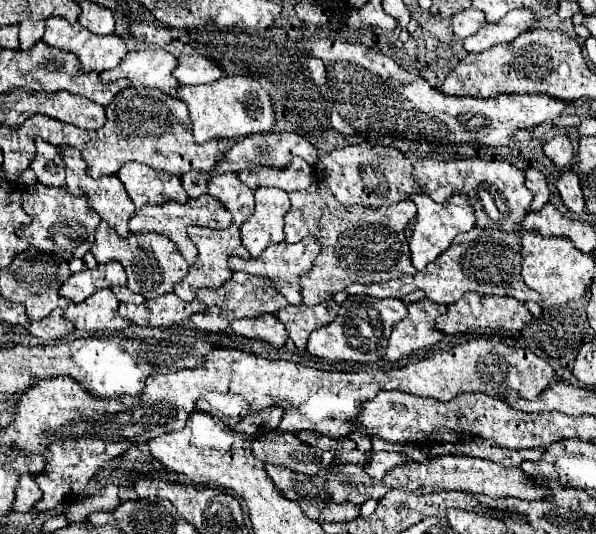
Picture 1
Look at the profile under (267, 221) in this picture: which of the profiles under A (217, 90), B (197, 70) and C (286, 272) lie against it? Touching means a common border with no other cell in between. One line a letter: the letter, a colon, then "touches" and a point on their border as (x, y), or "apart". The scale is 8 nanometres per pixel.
A: apart
B: apart
C: touches (267, 247)

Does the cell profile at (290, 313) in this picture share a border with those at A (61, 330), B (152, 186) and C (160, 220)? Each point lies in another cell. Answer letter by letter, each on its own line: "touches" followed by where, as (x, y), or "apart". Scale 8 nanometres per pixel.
A: apart
B: apart
C: apart

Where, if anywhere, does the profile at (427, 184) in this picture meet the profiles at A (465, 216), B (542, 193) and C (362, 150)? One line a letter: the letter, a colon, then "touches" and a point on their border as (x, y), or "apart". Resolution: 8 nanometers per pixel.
A: touches (450, 196)
B: touches (528, 189)
C: touches (414, 180)

